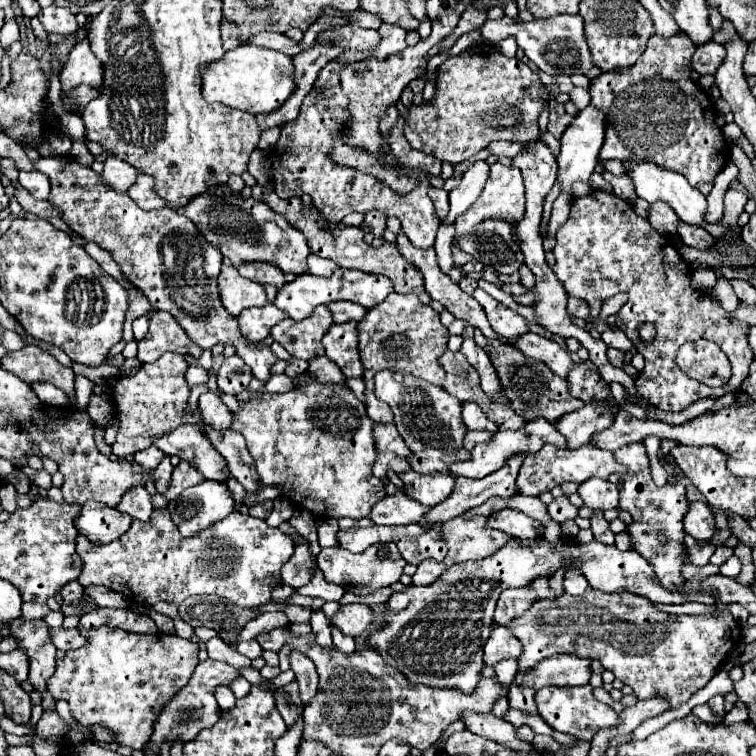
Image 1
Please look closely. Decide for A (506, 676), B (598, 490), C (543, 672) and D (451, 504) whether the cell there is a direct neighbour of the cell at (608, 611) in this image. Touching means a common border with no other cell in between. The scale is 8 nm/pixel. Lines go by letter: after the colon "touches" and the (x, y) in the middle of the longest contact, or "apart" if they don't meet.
A: touches (516, 667)
B: apart
C: touches (554, 655)
D: apart

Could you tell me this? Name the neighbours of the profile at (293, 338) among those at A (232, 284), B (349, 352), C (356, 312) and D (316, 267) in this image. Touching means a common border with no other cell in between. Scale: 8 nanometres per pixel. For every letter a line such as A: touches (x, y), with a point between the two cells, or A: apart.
A: apart
B: touches (322, 338)
C: touches (330, 313)
D: apart

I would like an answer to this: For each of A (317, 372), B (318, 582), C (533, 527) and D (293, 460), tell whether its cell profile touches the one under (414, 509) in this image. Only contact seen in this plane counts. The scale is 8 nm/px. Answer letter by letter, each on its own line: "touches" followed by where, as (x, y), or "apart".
A: apart
B: apart
C: apart
D: touches (376, 502)

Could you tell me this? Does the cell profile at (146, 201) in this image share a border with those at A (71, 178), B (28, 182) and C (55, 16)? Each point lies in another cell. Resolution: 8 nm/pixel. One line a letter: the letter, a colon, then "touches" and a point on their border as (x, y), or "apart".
A: touches (141, 207)
B: apart
C: apart

